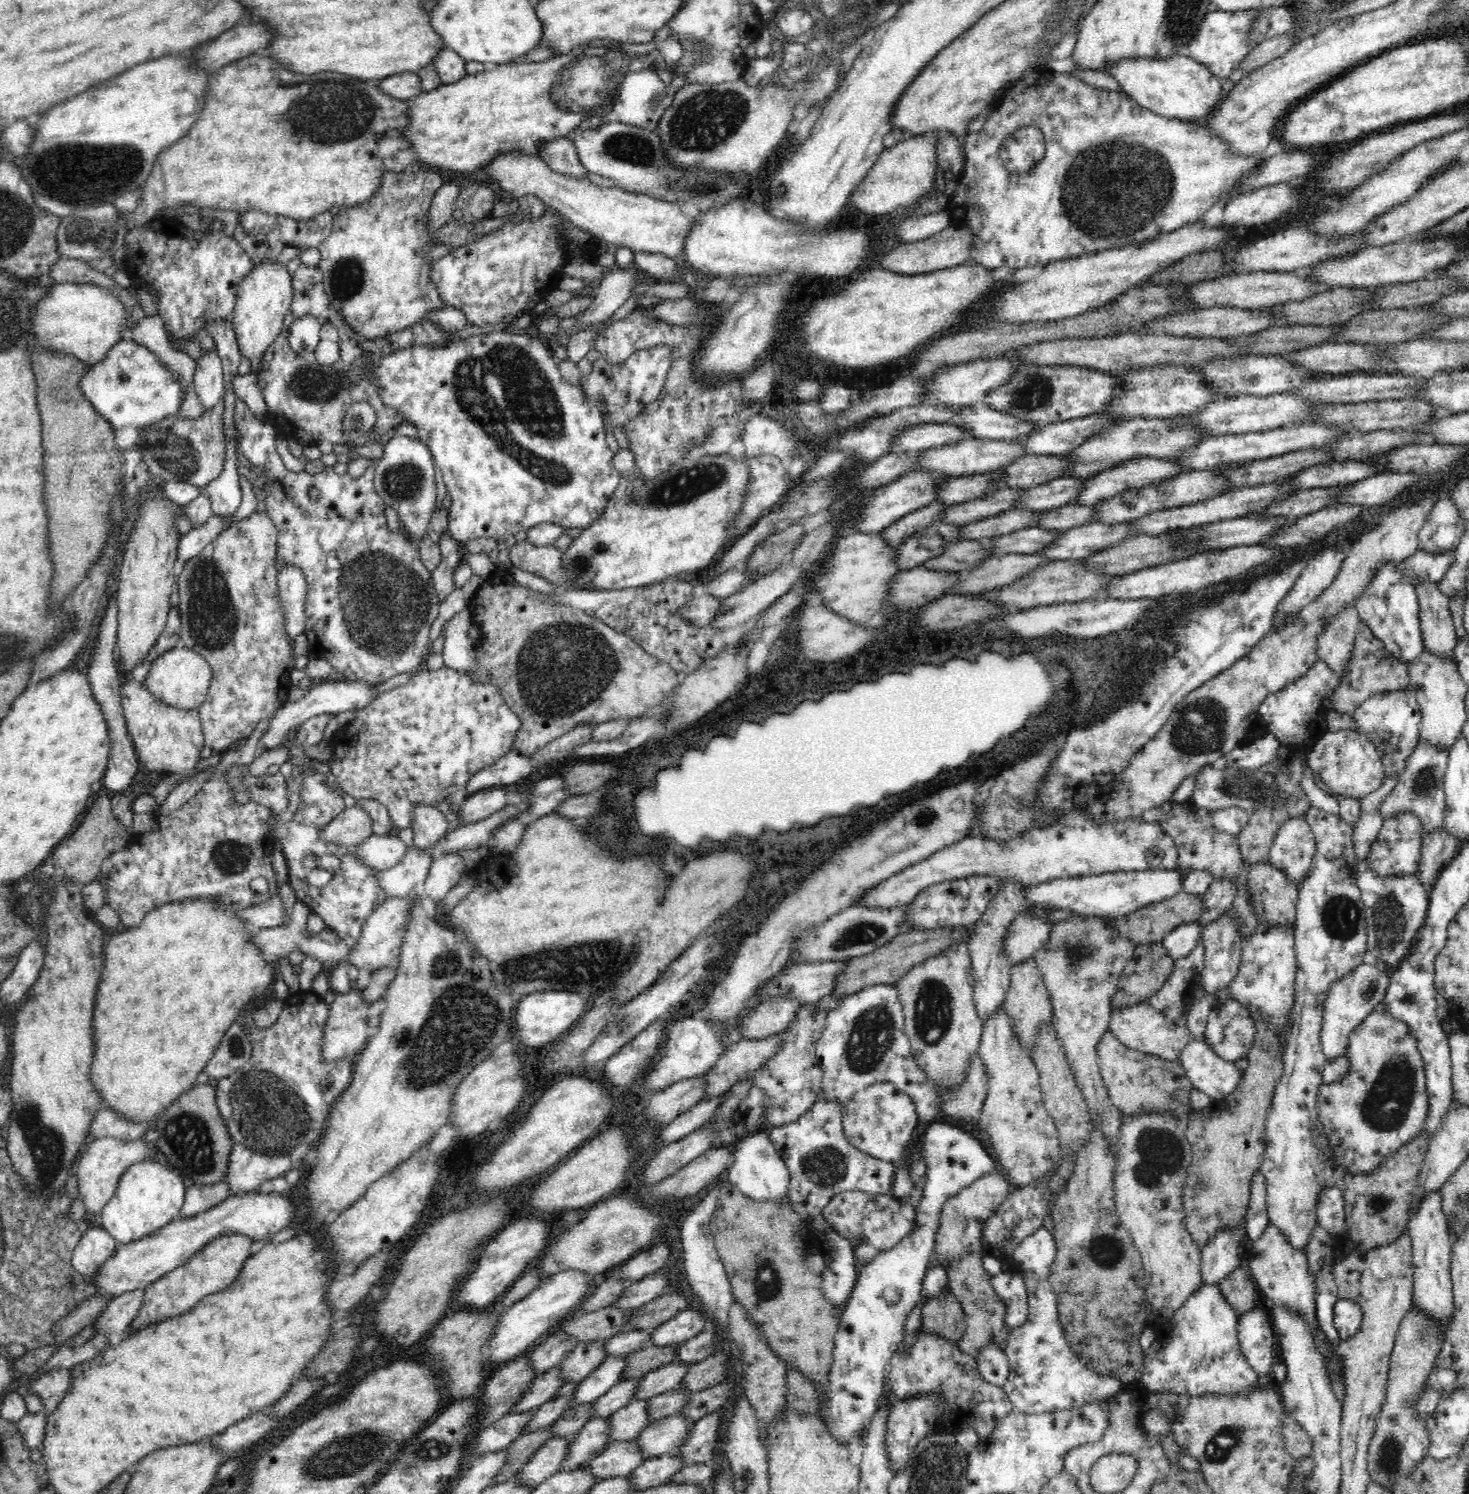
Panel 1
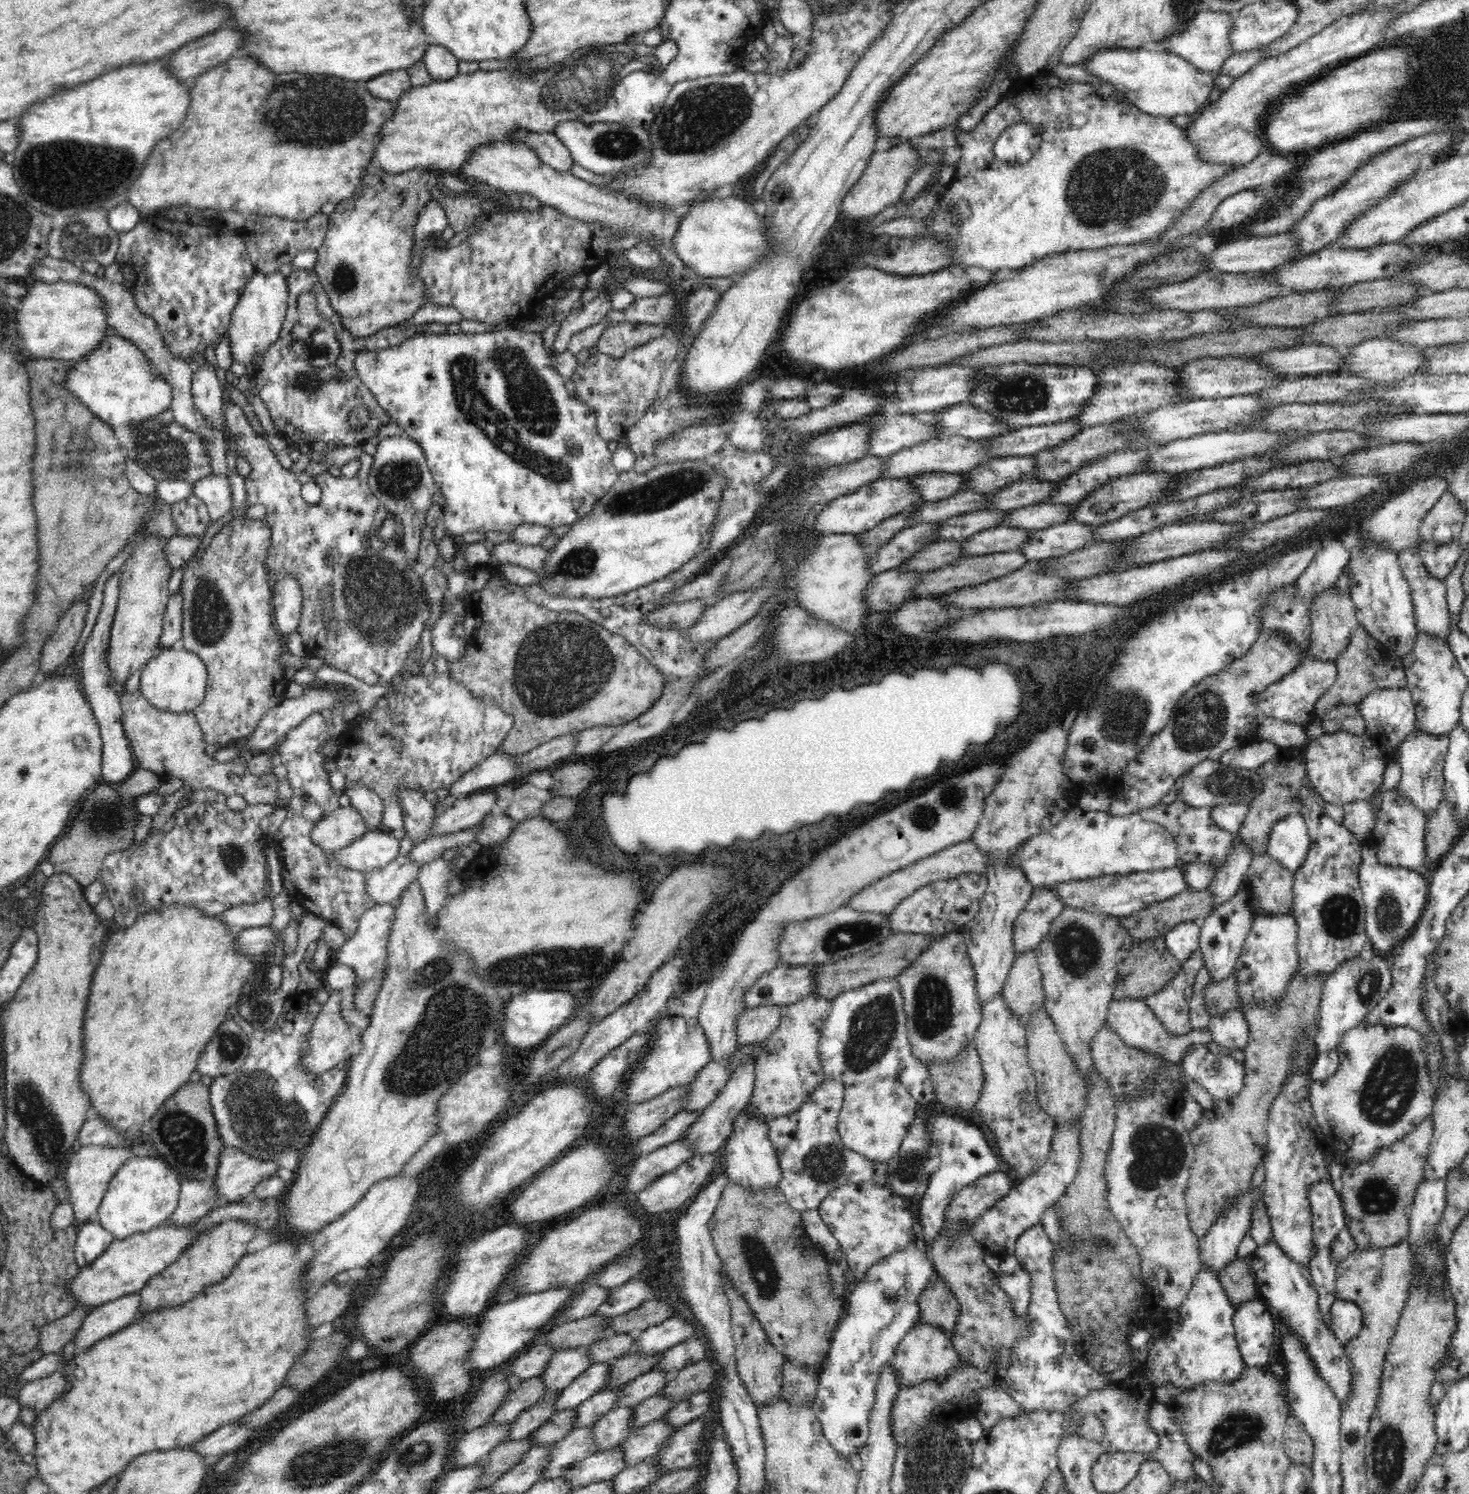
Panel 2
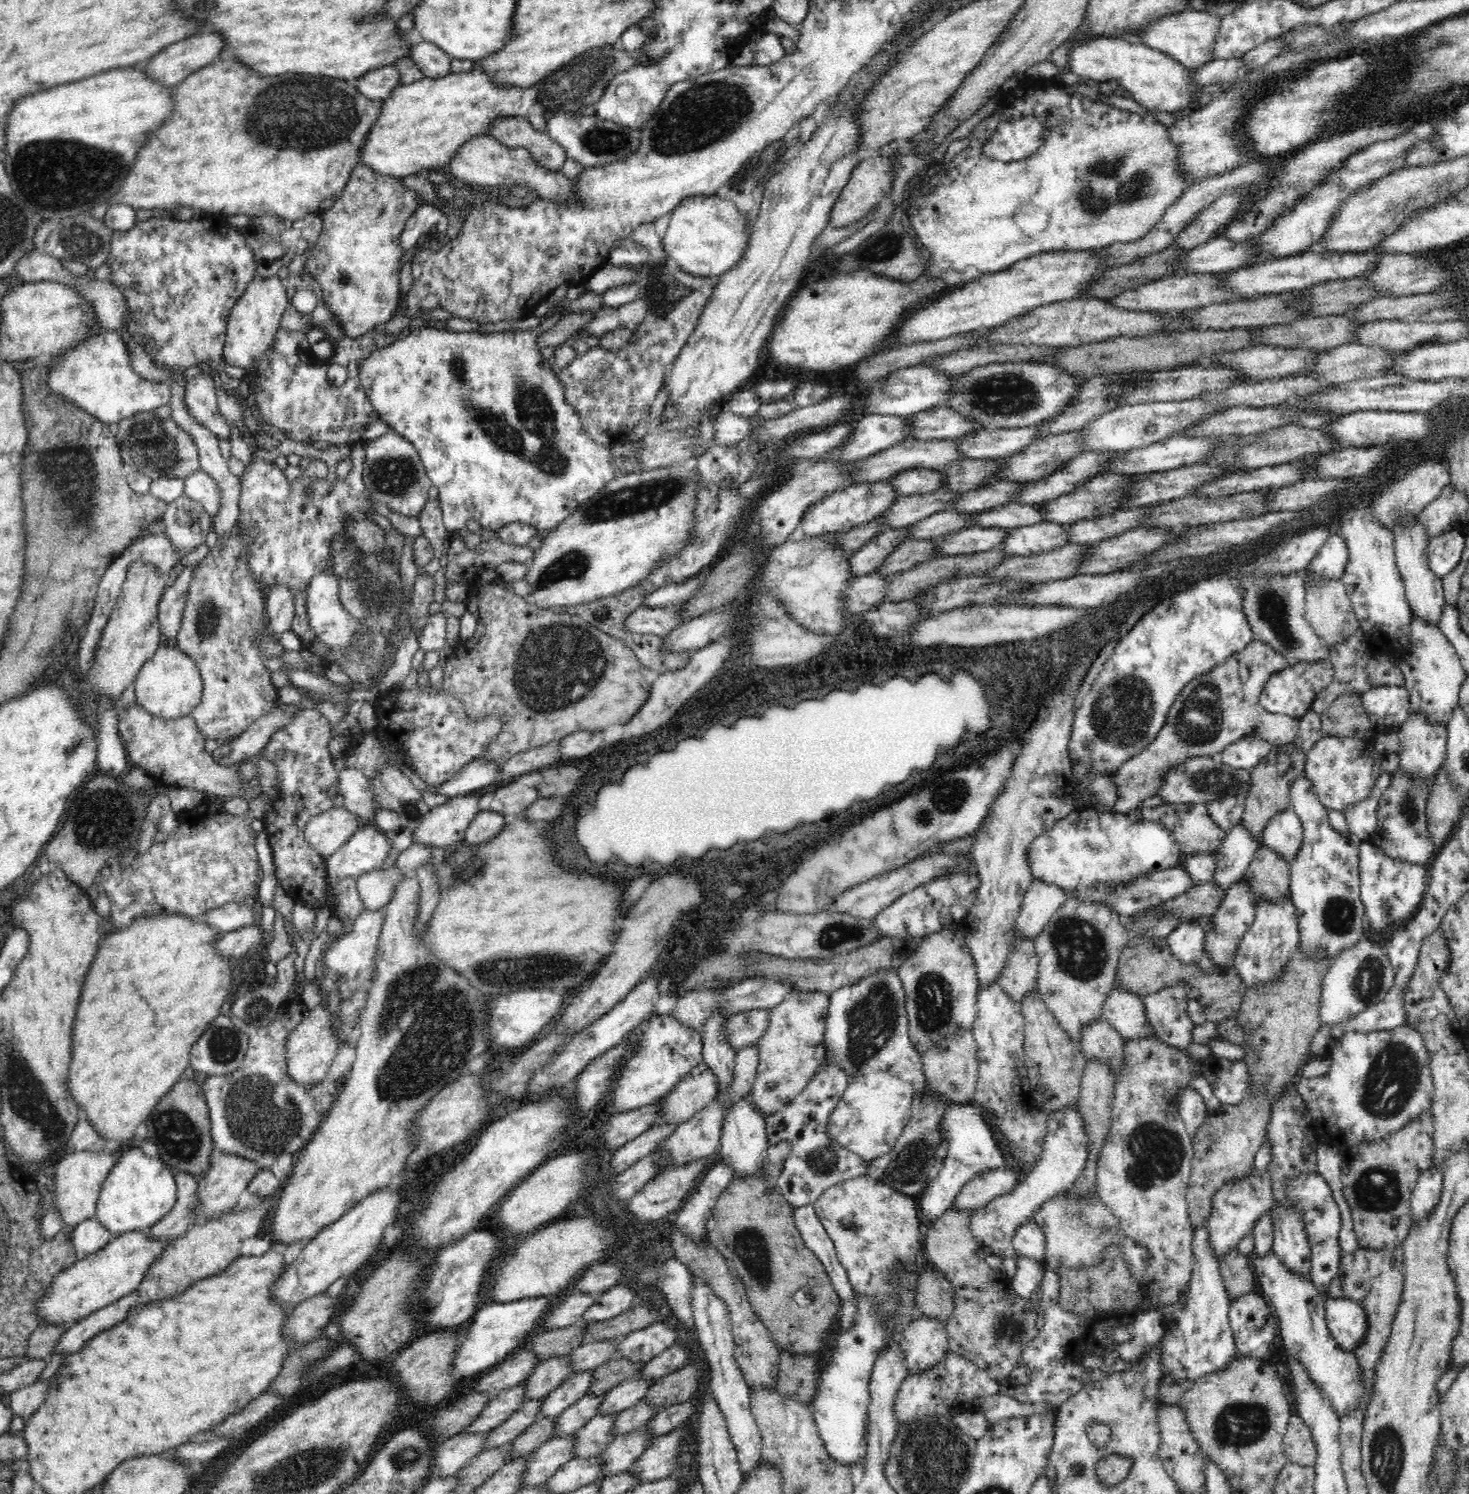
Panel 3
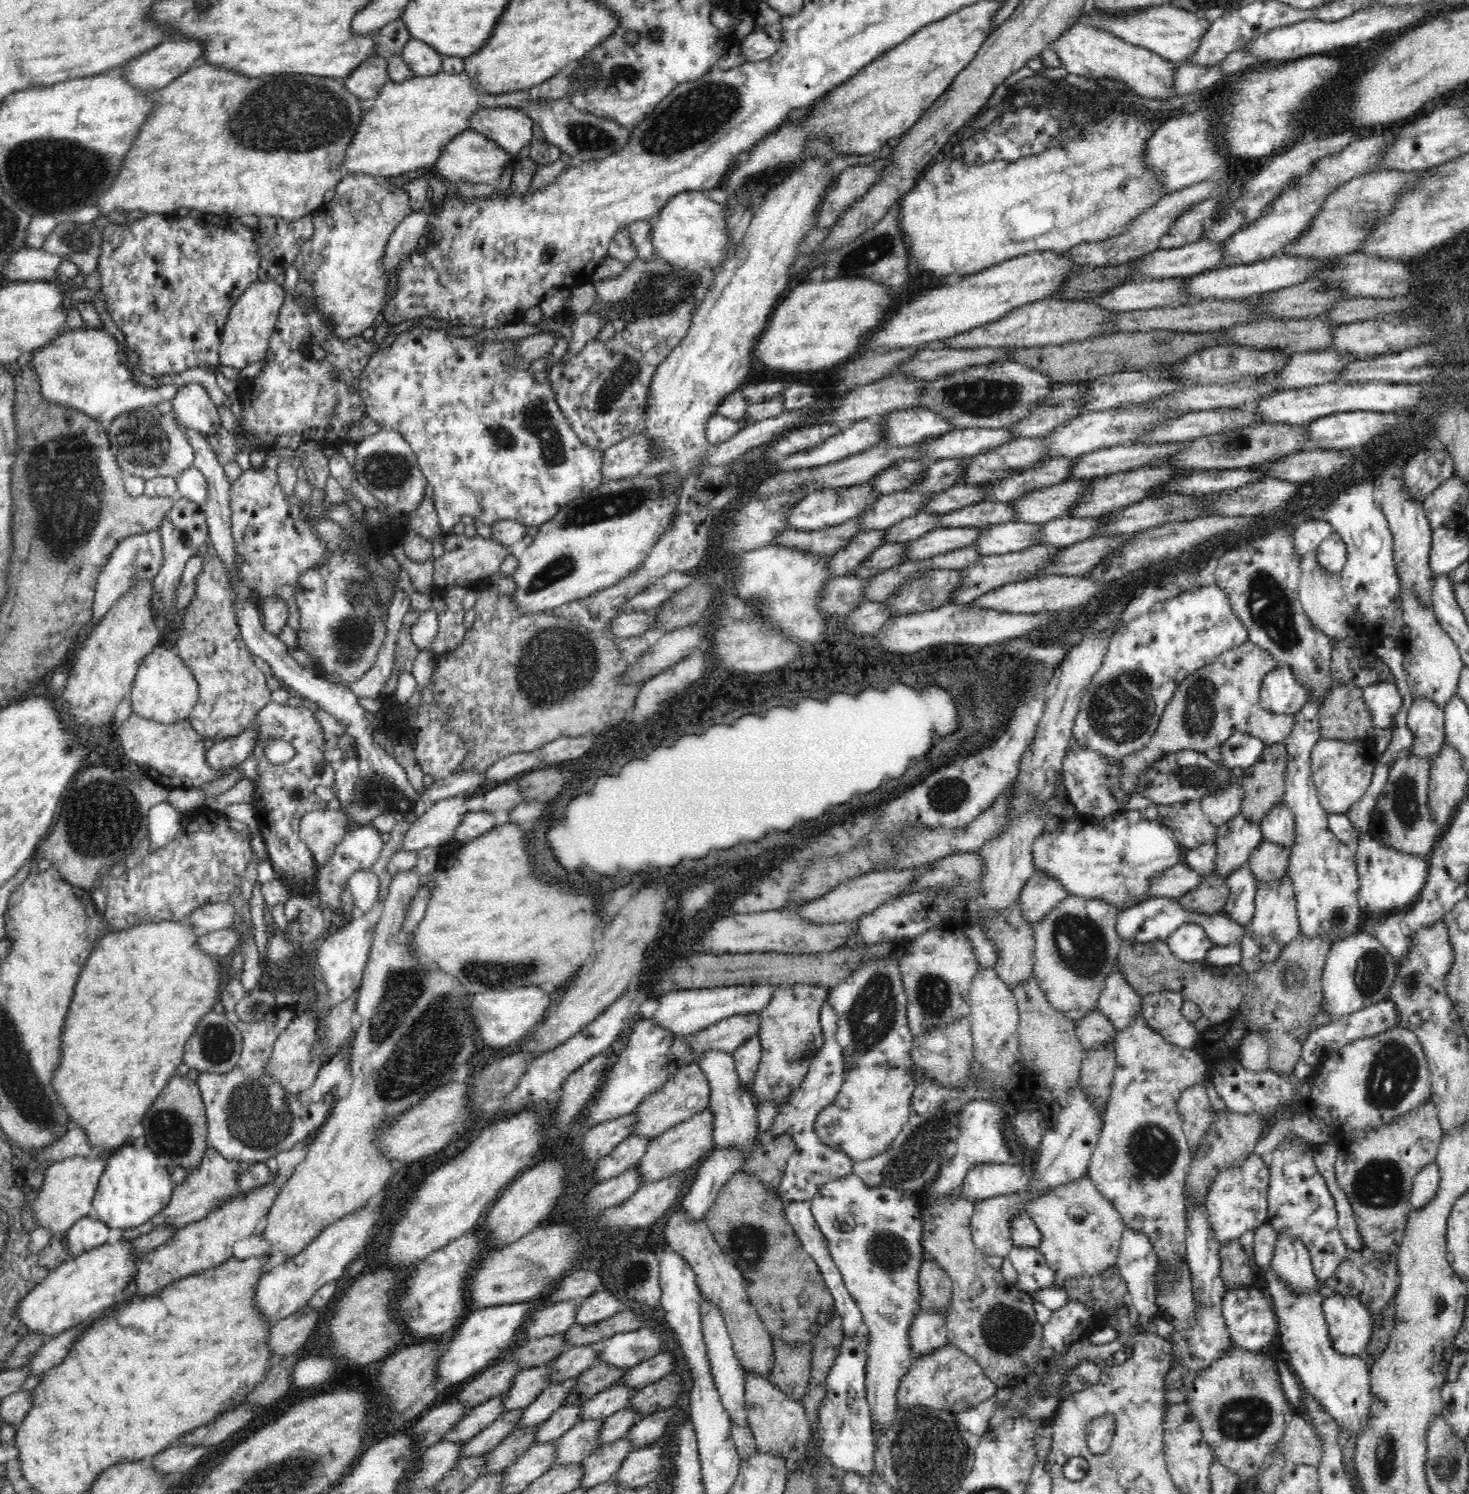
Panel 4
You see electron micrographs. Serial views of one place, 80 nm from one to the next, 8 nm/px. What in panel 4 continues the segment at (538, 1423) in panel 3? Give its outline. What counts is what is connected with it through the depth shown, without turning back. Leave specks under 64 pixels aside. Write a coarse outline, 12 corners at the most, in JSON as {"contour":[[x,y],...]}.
{"contour":[[538,1425],[514,1429],[486,1456],[482,1475],[504,1471],[536,1445]]}

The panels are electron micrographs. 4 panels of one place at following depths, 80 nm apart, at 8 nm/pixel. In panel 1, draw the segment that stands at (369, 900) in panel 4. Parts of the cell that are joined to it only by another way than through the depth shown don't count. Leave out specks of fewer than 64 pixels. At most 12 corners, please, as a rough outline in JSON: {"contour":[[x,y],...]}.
{"contour":[[409,847],[394,866],[377,872],[390,898],[422,887],[434,857]]}

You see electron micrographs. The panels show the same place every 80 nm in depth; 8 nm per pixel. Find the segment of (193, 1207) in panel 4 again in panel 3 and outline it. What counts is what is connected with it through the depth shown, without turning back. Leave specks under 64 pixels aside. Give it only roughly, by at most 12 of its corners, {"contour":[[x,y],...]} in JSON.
{"contour":[[214,1147],[197,1181],[195,1216],[228,1212],[257,1174],[244,1156]]}

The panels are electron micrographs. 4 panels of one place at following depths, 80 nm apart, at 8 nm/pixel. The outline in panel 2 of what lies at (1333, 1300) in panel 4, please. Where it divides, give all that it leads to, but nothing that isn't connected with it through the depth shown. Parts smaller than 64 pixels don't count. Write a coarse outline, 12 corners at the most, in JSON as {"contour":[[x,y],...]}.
{"contour":[[1334,1300],[1329,1329],[1343,1345],[1360,1334],[1363,1312]]}

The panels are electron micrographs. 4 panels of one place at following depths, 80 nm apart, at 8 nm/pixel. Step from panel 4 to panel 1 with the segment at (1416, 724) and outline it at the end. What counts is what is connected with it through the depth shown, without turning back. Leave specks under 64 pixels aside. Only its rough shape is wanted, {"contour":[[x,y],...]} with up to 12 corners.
{"contour":[[1418,741],[1383,820],[1414,813],[1422,836],[1441,831],[1449,749]]}

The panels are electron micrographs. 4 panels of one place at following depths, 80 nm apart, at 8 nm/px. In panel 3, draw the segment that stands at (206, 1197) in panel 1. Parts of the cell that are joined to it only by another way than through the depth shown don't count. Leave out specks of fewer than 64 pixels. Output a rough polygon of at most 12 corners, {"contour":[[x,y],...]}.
{"contour":[[179,1172],[173,1209],[145,1232],[152,1240],[185,1233],[197,1207],[197,1180]]}

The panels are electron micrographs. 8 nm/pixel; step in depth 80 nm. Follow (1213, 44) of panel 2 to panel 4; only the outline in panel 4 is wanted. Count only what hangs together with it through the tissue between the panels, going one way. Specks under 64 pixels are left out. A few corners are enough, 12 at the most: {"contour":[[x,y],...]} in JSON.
{"contour":[[1170,4],[1082,20],[1184,65],[1212,24]]}

